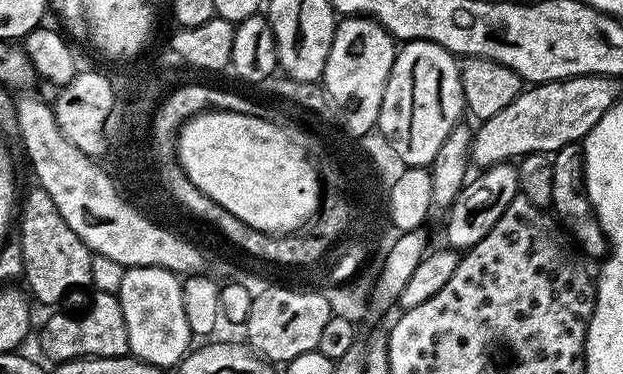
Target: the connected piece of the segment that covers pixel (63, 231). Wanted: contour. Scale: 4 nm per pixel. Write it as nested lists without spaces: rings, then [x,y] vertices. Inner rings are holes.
[[[41,187],[32,188],[32,192],[24,200],[22,197],[21,216],[23,212],[23,221],[20,224],[18,221],[17,224],[17,232],[19,228],[17,239],[23,251],[23,276],[25,281],[27,280],[26,287],[29,289],[30,295],[36,301],[39,299],[43,304],[55,304],[66,292],[71,292],[74,288],[83,288],[86,284],[92,283],[91,258],[93,253],[90,248],[85,246],[85,242],[81,242],[81,238],[77,238],[77,234],[73,234],[73,230],[69,230],[69,222],[65,222],[65,218],[61,218],[61,210],[57,210],[53,198],[49,198],[49,194],[45,194],[45,190]]]

